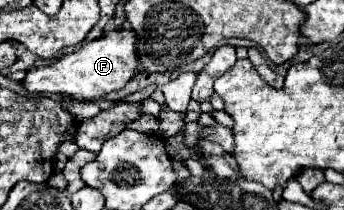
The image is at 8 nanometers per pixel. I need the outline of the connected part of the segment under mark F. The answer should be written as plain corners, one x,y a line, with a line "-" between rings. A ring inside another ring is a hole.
113,30
93,42
85,42
79,50
61,56
55,64
29,70
21,84
33,94
63,94
77,100
99,100
109,92
121,90
135,76
139,68
135,42
137,36
131,30

